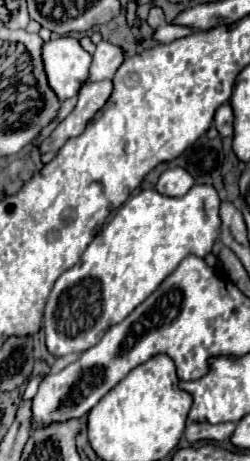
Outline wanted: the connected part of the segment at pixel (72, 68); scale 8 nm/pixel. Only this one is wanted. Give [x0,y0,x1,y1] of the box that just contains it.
[42,36,92,102]

